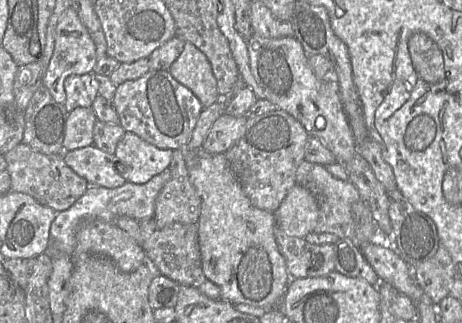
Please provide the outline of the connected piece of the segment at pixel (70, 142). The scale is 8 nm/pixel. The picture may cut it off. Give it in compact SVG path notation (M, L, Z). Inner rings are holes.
M77 107L66 120L63 152L93 145L93 129L97 121L91 107Z

